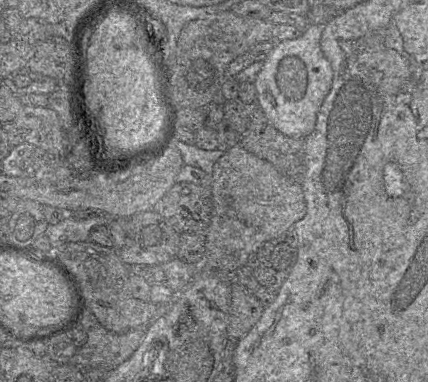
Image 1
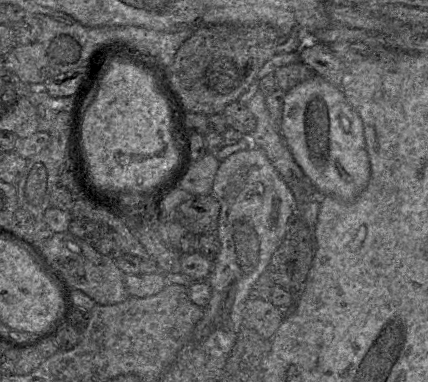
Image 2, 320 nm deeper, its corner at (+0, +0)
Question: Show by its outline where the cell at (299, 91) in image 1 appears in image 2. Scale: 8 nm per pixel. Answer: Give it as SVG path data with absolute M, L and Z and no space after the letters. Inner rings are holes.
M314 75L286 91L280 134L320 197L331 195L344 201L352 201L366 188L370 179L370 163L363 123L340 88Z

